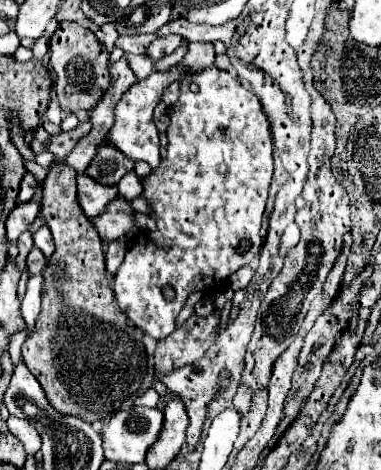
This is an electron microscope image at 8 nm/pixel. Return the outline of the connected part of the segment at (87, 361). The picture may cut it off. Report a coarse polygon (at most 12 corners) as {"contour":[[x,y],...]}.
{"contour":[[55,158],[55,252],[23,362],[63,414],[107,420],[145,346],[113,300],[103,244]]}

